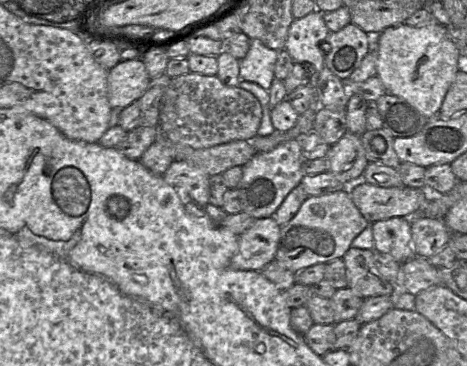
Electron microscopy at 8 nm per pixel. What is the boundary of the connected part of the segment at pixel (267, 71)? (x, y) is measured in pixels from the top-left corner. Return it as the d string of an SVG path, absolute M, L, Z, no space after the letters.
M250 39L246 56L239 61L240 79L257 83L269 90L275 78L278 50L268 48L258 39Z

